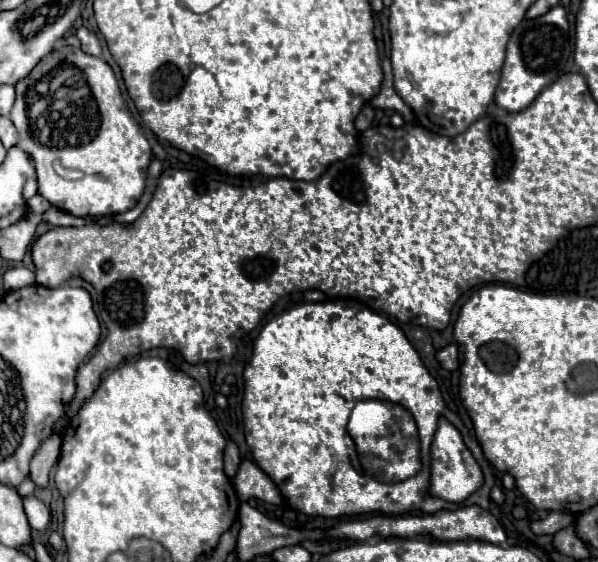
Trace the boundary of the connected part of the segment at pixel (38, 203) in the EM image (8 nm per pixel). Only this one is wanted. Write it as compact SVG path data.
M34 195L32 199L28 199L28 211L30 211L30 213L42 215L42 213L46 213L48 209L50 209L50 203L48 203L42 195Z

